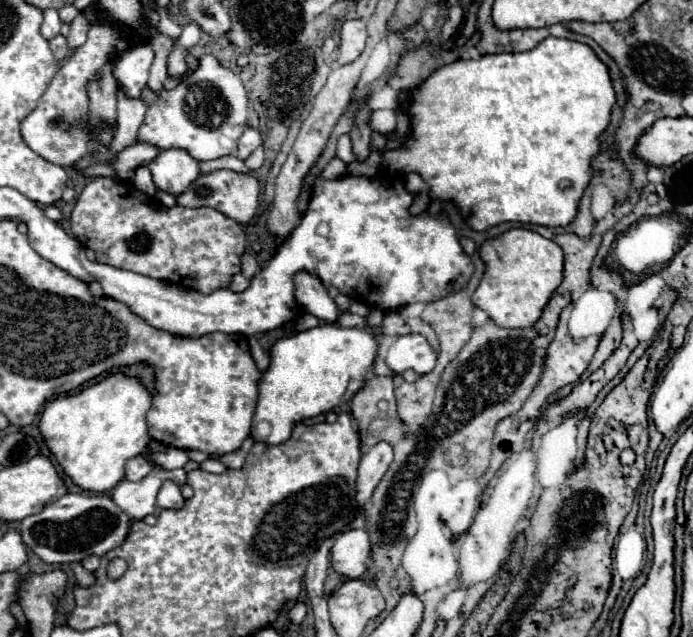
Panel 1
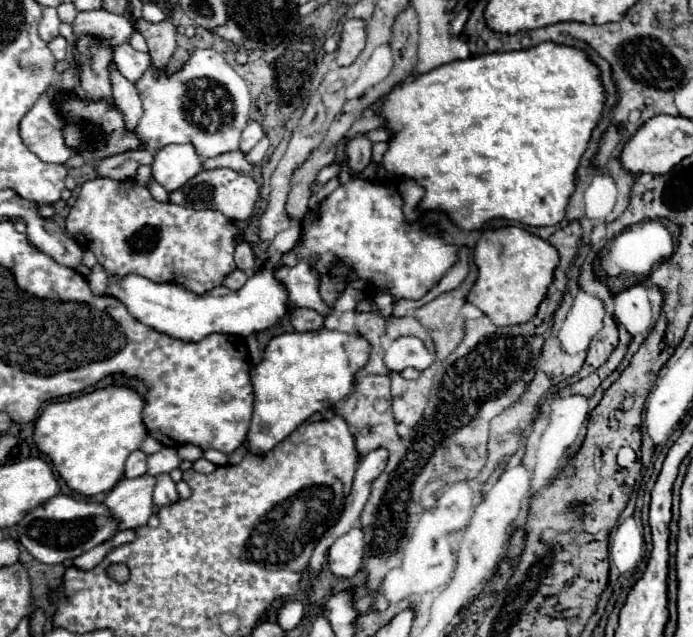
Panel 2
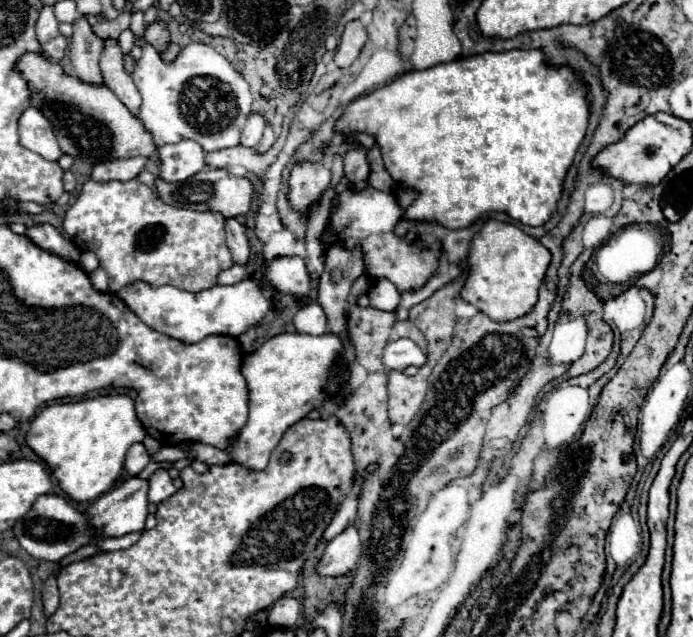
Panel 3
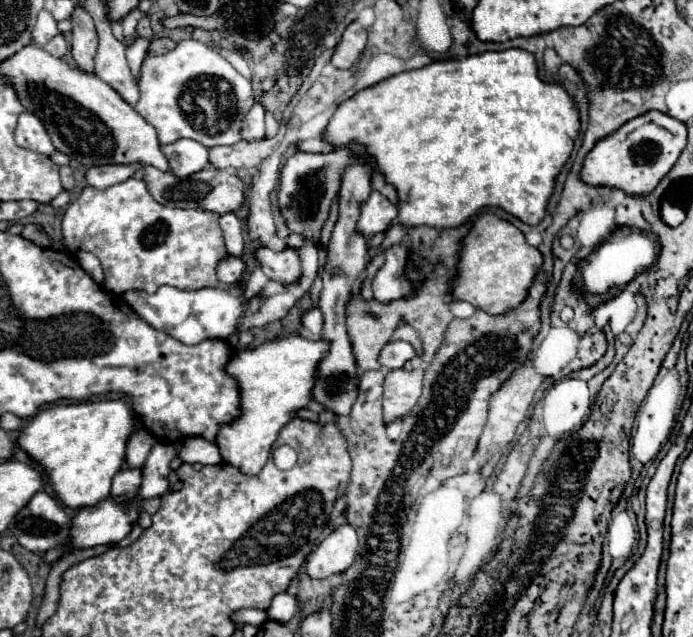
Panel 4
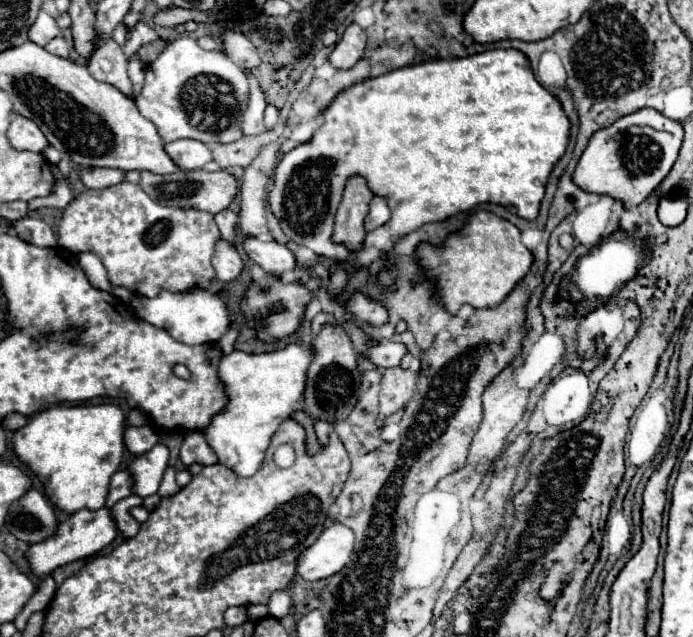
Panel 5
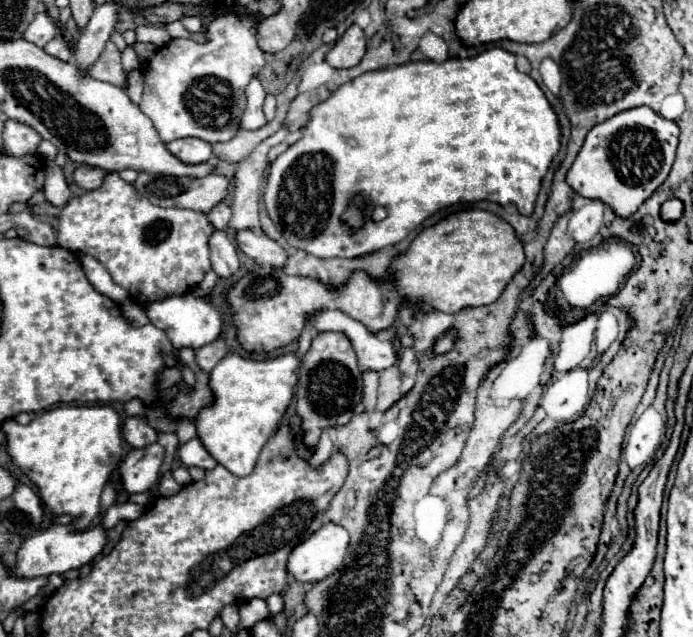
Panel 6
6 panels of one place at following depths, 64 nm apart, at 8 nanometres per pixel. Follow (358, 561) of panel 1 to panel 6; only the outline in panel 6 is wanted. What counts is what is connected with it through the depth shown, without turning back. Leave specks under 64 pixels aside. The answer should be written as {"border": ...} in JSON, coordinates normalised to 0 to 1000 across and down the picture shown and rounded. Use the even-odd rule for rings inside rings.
{"border":[[[468,823],[416,873],[416,901],[433,914],[462,914],[496,879],[505,841],[488,823]]]}

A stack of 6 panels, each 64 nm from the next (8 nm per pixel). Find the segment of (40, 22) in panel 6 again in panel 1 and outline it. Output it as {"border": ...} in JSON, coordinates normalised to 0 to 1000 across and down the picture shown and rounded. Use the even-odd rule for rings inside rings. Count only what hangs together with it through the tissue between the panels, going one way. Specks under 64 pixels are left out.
{"border":[[[63,16],[63,35],[61,35],[58,53],[66,63],[75,63],[78,57],[87,53],[87,38],[89,38],[89,31],[84,28],[84,19],[81,16]]]}

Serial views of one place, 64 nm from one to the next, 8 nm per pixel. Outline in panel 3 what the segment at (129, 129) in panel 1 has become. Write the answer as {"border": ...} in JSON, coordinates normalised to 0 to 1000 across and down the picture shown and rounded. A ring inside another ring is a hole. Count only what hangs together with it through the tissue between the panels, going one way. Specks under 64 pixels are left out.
{"border":[[[150,63],[150,88],[144,91],[144,113],[150,119],[150,132],[188,170],[190,179],[199,179],[202,170],[202,144],[193,135],[190,116],[179,104],[179,82],[173,78],[170,63]]]}

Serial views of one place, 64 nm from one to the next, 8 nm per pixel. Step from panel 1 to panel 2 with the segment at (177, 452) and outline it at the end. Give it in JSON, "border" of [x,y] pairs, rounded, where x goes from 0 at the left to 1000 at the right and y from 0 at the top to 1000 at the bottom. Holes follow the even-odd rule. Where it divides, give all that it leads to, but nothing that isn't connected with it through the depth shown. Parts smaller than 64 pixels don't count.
{"border":[[[234,703],[231,710],[214,716],[214,744],[225,747],[234,741],[245,741],[257,735],[257,728],[260,728],[257,710],[251,703]]]}

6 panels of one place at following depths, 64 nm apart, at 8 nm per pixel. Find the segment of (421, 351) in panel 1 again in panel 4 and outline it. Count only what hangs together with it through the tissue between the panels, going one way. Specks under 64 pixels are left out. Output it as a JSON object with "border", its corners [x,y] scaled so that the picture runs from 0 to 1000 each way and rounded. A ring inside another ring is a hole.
{"border":[[[560,537],[551,549],[548,549],[548,559],[545,559],[545,568],[560,578],[560,581],[569,581],[569,578],[580,578],[586,565],[595,565],[600,559],[597,546],[589,540],[589,537]]]}

